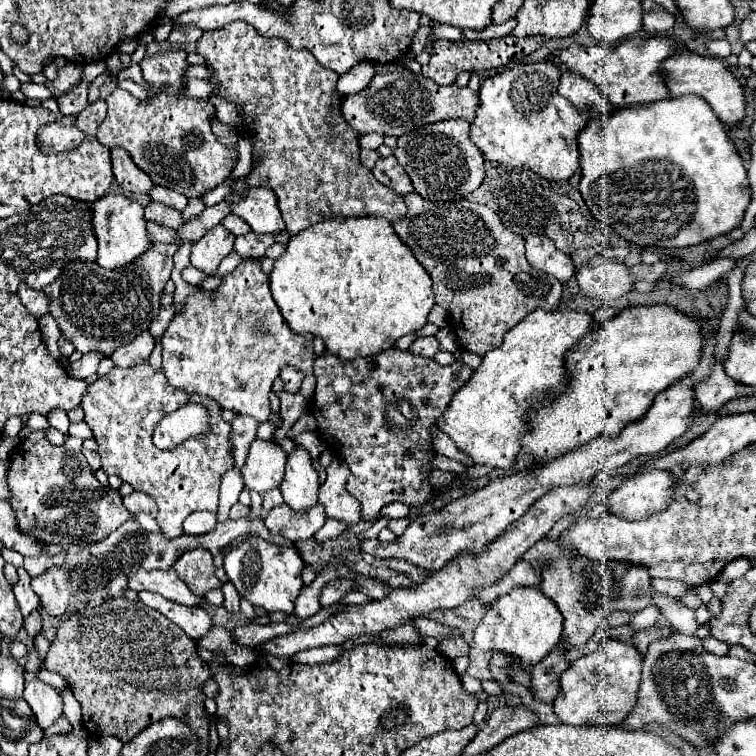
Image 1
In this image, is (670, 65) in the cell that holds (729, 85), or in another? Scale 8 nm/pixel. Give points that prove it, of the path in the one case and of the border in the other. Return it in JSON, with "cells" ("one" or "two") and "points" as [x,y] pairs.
{"cells":"one","points":[[704,71]]}

